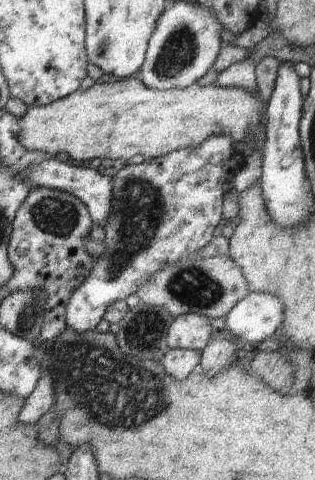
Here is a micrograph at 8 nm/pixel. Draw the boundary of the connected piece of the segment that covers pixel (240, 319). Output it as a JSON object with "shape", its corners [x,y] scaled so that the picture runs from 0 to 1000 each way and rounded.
{"shape":[[[794,608],[714,658],[714,685],[756,717],[816,721],[879,700],[898,667],[898,629],[873,613]]]}

